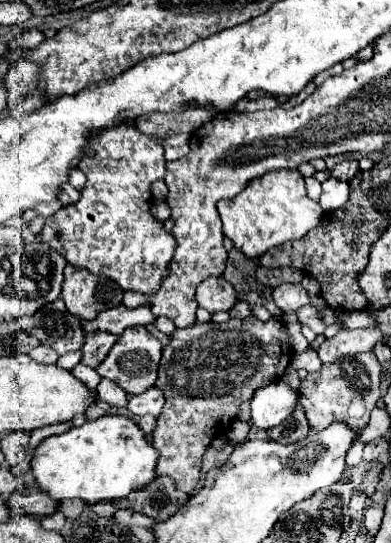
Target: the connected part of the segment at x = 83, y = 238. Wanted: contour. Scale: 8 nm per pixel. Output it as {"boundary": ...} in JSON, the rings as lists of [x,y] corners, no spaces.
{"boundary":[[[118,125],[106,131],[106,135],[98,139],[98,143],[94,143],[94,151],[96,151],[94,159],[86,159],[86,163],[82,163],[80,167],[80,171],[88,179],[80,201],[74,203],[74,207],[62,207],[56,215],[48,217],[40,237],[60,255],[64,255],[70,265],[84,267],[94,275],[110,277],[124,291],[154,295],[160,289],[162,279],[170,273],[170,261],[178,247],[174,235],[166,231],[164,225],[150,211],[152,207],[150,187],[154,181],[164,179],[166,173],[162,143],[160,139],[138,131],[134,125]]]}

